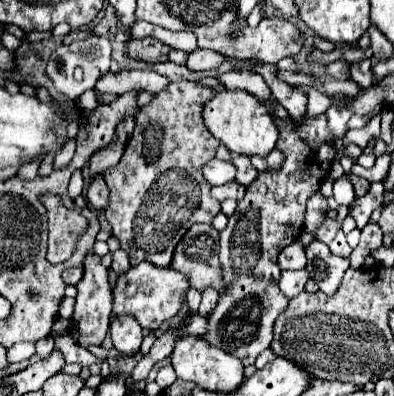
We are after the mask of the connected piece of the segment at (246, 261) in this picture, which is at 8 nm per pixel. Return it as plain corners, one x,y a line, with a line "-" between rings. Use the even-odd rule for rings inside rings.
325,115
315,117
315,119
303,117
299,121
289,121
289,123
275,119
275,123
279,127
277,149
281,149
285,153
285,163
277,171
269,169
265,173
259,173
259,177
247,187
245,197
237,203
237,211
229,217
225,231
221,231
219,261
221,261
221,269
223,269
225,291
219,295
217,307
207,317
209,331
205,335
201,335
209,345
219,347
225,353
241,359
241,363
245,367
253,365
257,355
269,347
269,343
273,339
273,323
281,315
281,311
285,311
285,307
289,303
277,285
279,277
281,277
281,269
277,265
277,255
279,255
277,251
287,247
293,241
293,237
303,231
305,203
313,195
313,191
317,191
319,183
329,173
329,167
333,161
333,139
327,129

